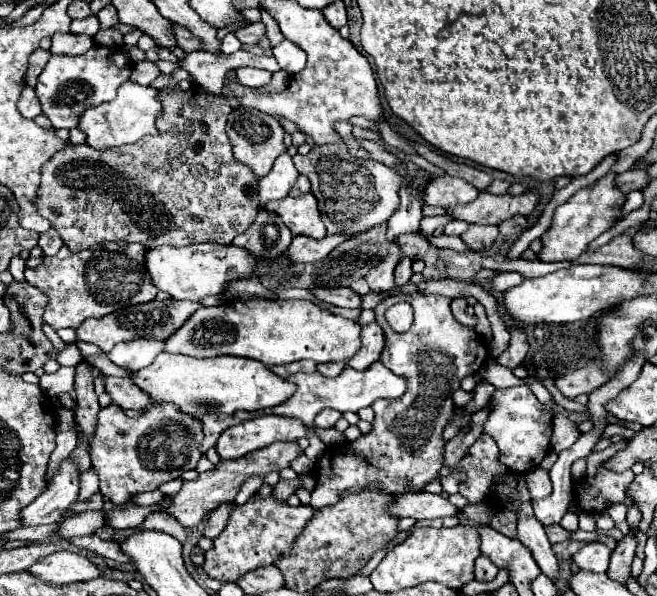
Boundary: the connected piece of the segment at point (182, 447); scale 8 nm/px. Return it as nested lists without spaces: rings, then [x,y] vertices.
[[[170,402],[152,404],[144,410],[138,418],[128,418],[122,408],[110,404],[98,412],[98,428],[94,440],[90,444],[90,458],[92,466],[98,470],[100,476],[100,492],[112,504],[128,504],[132,496],[156,490],[160,484],[180,478],[186,470],[194,470],[200,460],[200,446],[202,446],[202,422],[198,418],[182,414],[178,406],[170,406]]]

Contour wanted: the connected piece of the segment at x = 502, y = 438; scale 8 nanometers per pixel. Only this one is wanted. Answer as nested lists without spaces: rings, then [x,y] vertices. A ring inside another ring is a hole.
[[[526,384],[506,390],[496,390],[494,396],[490,398],[488,408],[490,416],[484,424],[484,432],[496,440],[500,448],[500,462],[504,462],[514,472],[528,472],[536,468],[542,462],[546,450],[550,448],[550,438],[554,432],[552,412],[540,406],[538,398]]]

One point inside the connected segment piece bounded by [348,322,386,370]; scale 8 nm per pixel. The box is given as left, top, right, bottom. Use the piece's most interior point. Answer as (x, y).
(373, 339)

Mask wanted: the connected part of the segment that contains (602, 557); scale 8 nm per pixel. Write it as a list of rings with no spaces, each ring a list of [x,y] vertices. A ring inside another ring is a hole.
[[[592,542],[584,544],[572,558],[572,564],[576,564],[580,570],[594,572],[594,574],[604,574],[608,570],[608,560],[610,560],[610,550],[604,544]]]

